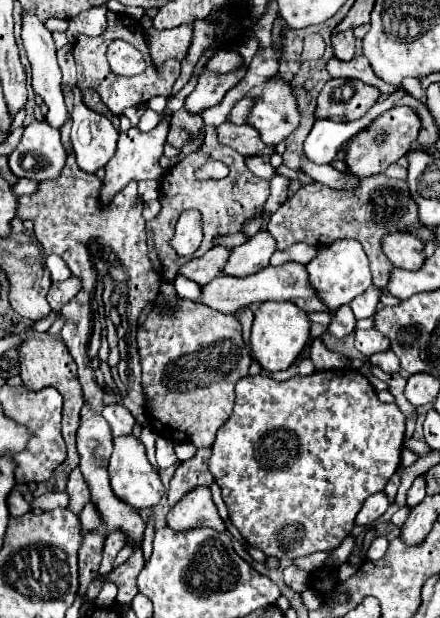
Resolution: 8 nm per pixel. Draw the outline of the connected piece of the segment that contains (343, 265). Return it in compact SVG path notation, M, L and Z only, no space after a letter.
M339 239L335 243L329 243L327 247L319 247L317 257L307 265L307 271L309 271L309 281L317 289L319 299L331 311L335 311L337 307L341 307L345 303L351 303L369 285L373 285L371 267L369 267L367 255L363 251L363 245L353 239Z

